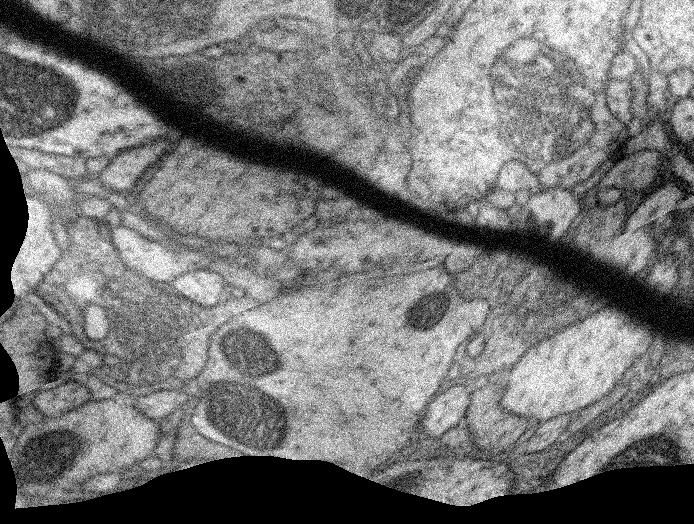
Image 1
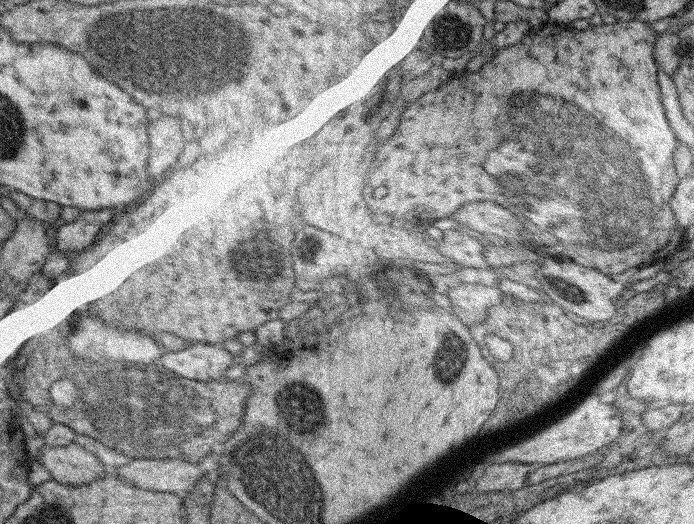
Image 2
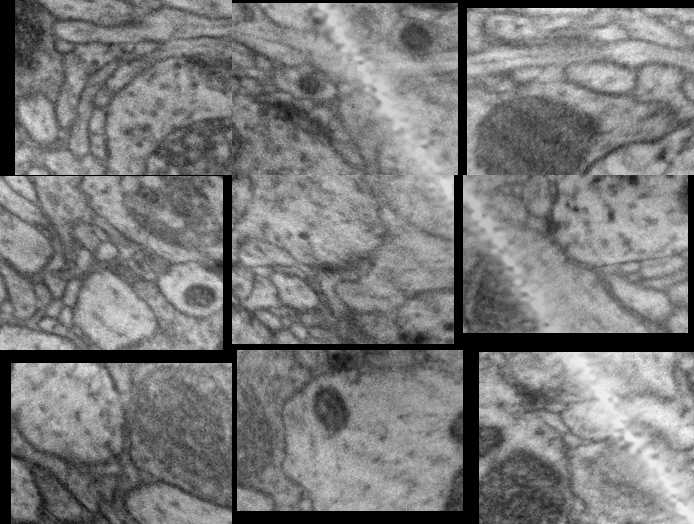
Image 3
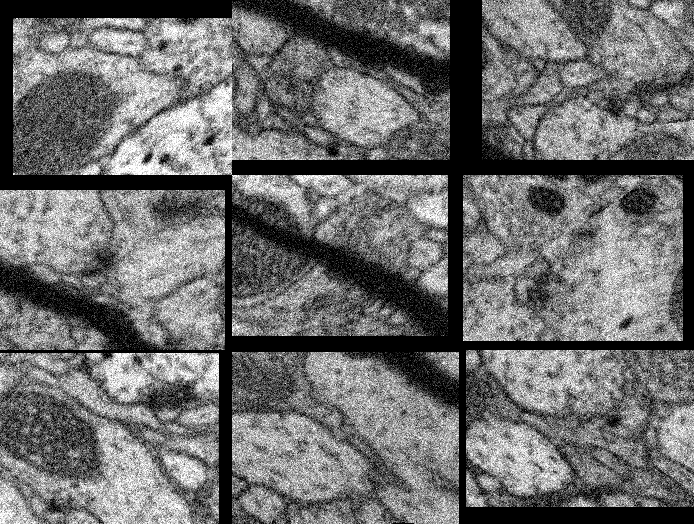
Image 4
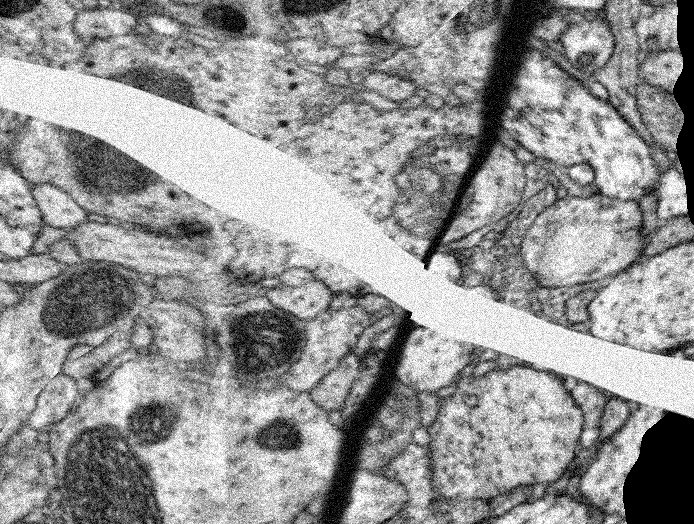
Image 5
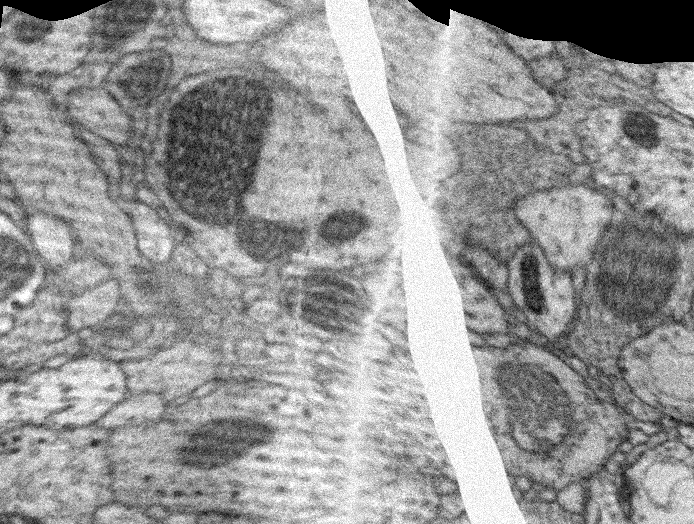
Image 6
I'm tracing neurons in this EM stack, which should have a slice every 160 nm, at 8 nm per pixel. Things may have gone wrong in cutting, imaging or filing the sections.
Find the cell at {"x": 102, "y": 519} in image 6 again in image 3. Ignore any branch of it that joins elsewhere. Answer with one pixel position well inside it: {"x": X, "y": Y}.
{"x": 613, "y": 79}

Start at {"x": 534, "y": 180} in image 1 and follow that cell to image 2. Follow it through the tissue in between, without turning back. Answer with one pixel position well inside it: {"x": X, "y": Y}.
{"x": 490, "y": 220}

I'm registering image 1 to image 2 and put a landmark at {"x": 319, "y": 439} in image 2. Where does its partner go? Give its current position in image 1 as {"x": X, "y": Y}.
{"x": 275, "y": 369}

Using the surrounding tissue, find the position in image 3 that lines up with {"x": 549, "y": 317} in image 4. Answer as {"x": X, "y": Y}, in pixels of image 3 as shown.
{"x": 355, "y": 163}

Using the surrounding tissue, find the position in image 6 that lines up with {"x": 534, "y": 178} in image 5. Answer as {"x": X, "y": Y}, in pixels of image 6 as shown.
{"x": 646, "y": 430}

